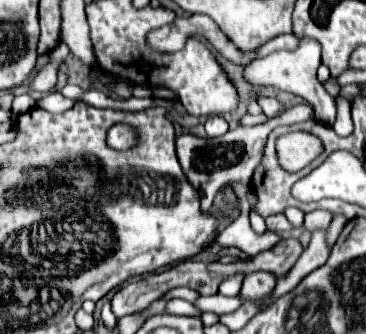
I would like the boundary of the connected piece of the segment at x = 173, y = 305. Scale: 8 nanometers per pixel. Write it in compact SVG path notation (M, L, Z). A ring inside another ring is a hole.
M169 300L165 312L169 312L169 314L183 314L183 316L193 316L193 314L201 316L201 312L191 302L185 302L185 300Z

